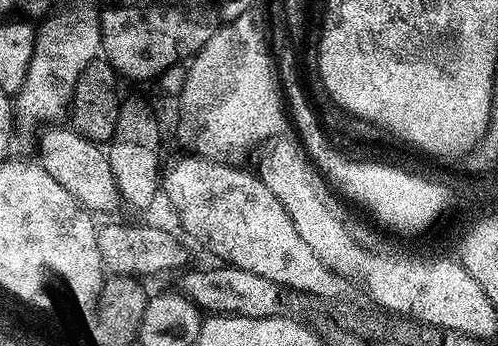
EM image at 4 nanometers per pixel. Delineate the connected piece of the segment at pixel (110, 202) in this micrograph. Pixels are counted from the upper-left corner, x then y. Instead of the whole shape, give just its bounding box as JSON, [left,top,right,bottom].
[38,124,121,214]

